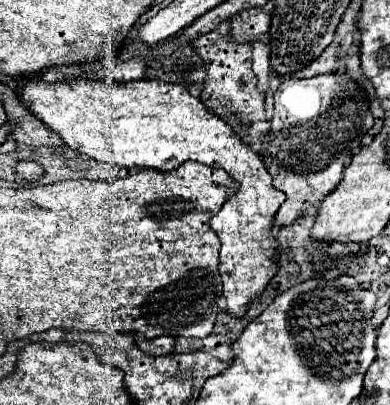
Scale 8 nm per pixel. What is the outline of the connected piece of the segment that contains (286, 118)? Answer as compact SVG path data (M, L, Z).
M316 75L312 79L286 79L274 93L274 117L272 127L262 141L262 159L268 165L268 173L274 179L274 187L286 193L286 201L278 209L272 229L282 229L300 219L310 207L318 207L322 199L336 189L342 181L342 171L354 149L360 147L360 139L374 125L372 113L368 109L368 99L364 91L348 75Z

